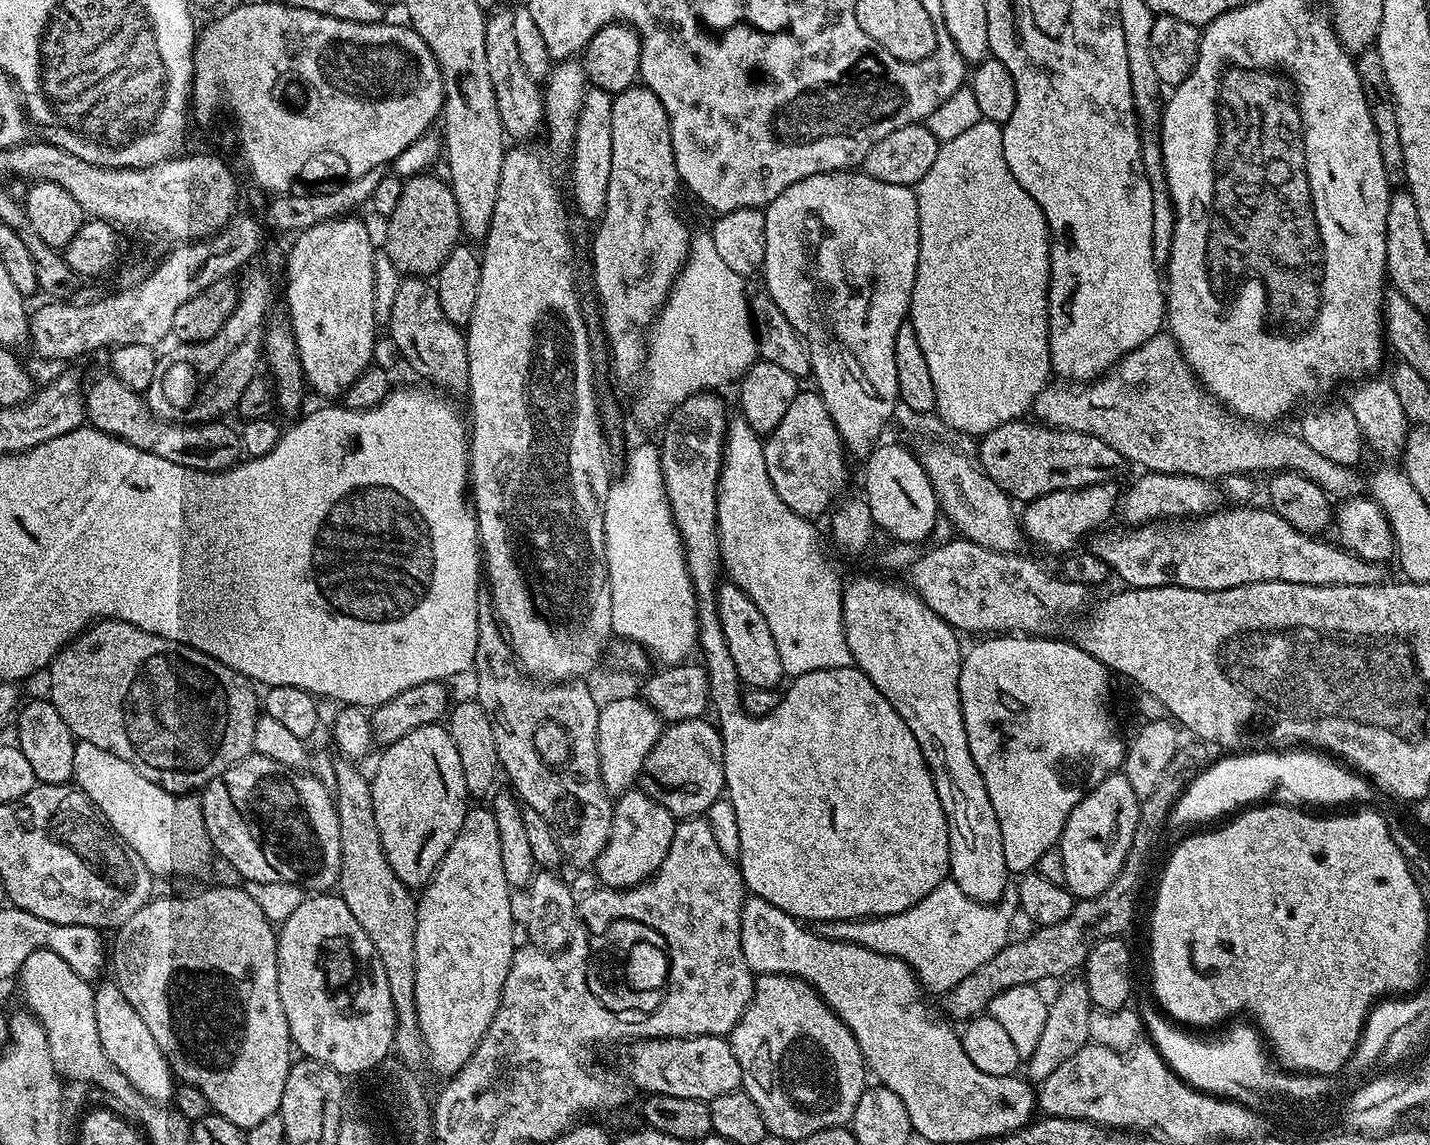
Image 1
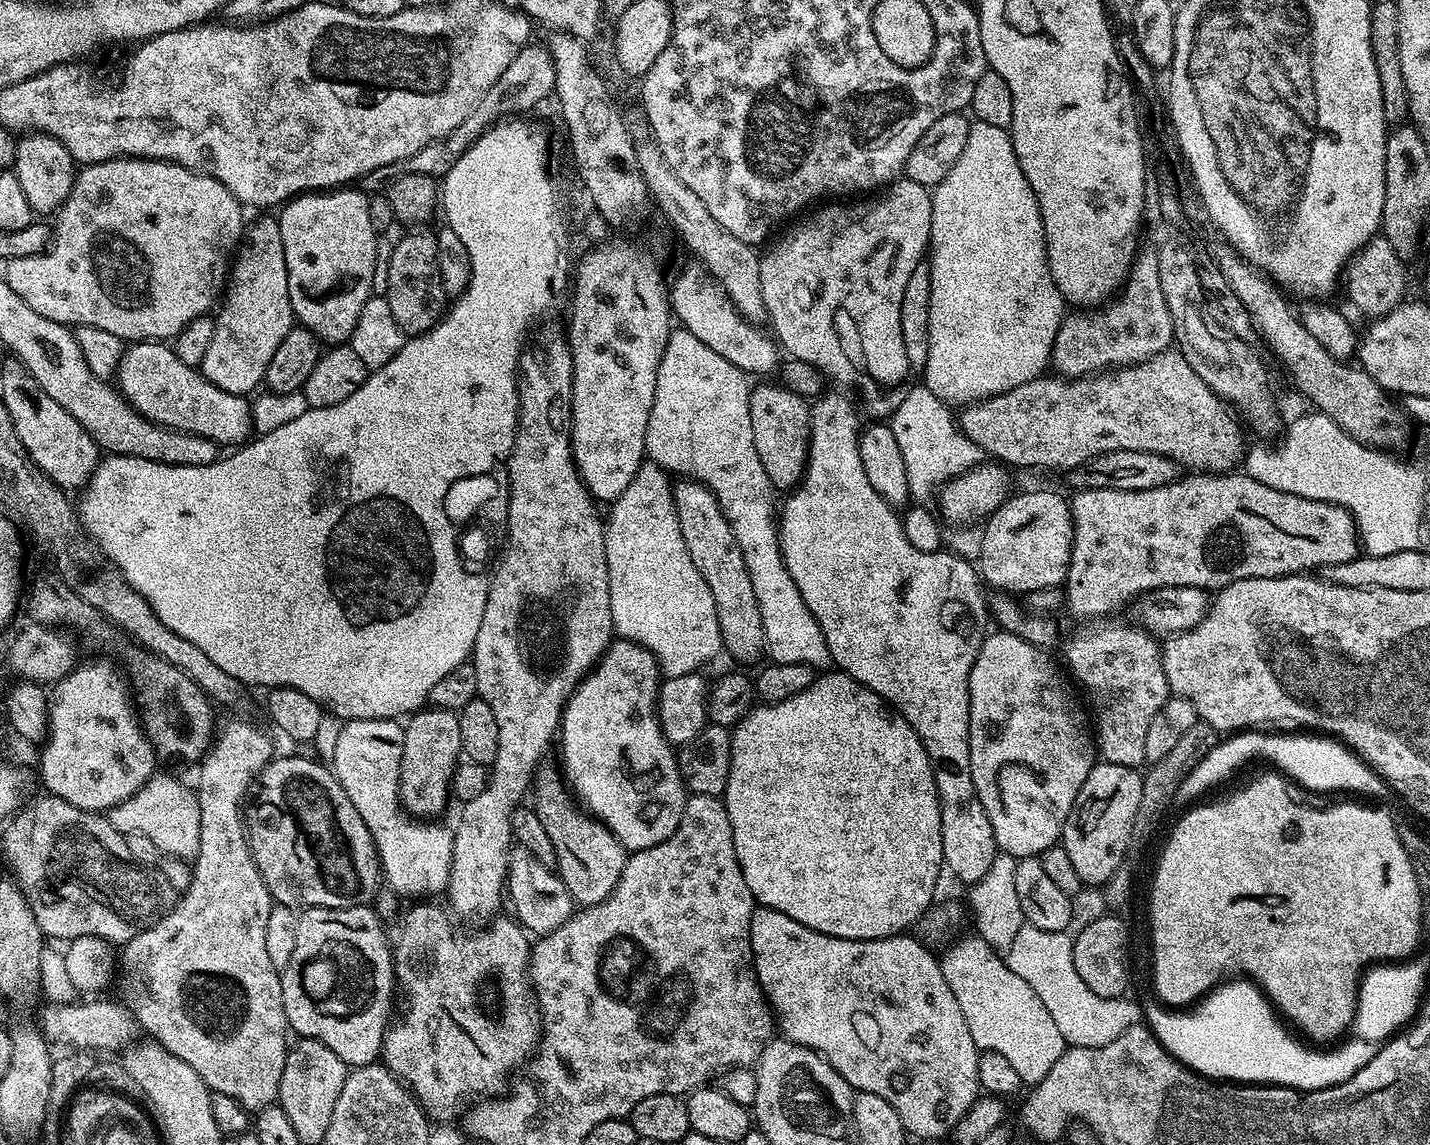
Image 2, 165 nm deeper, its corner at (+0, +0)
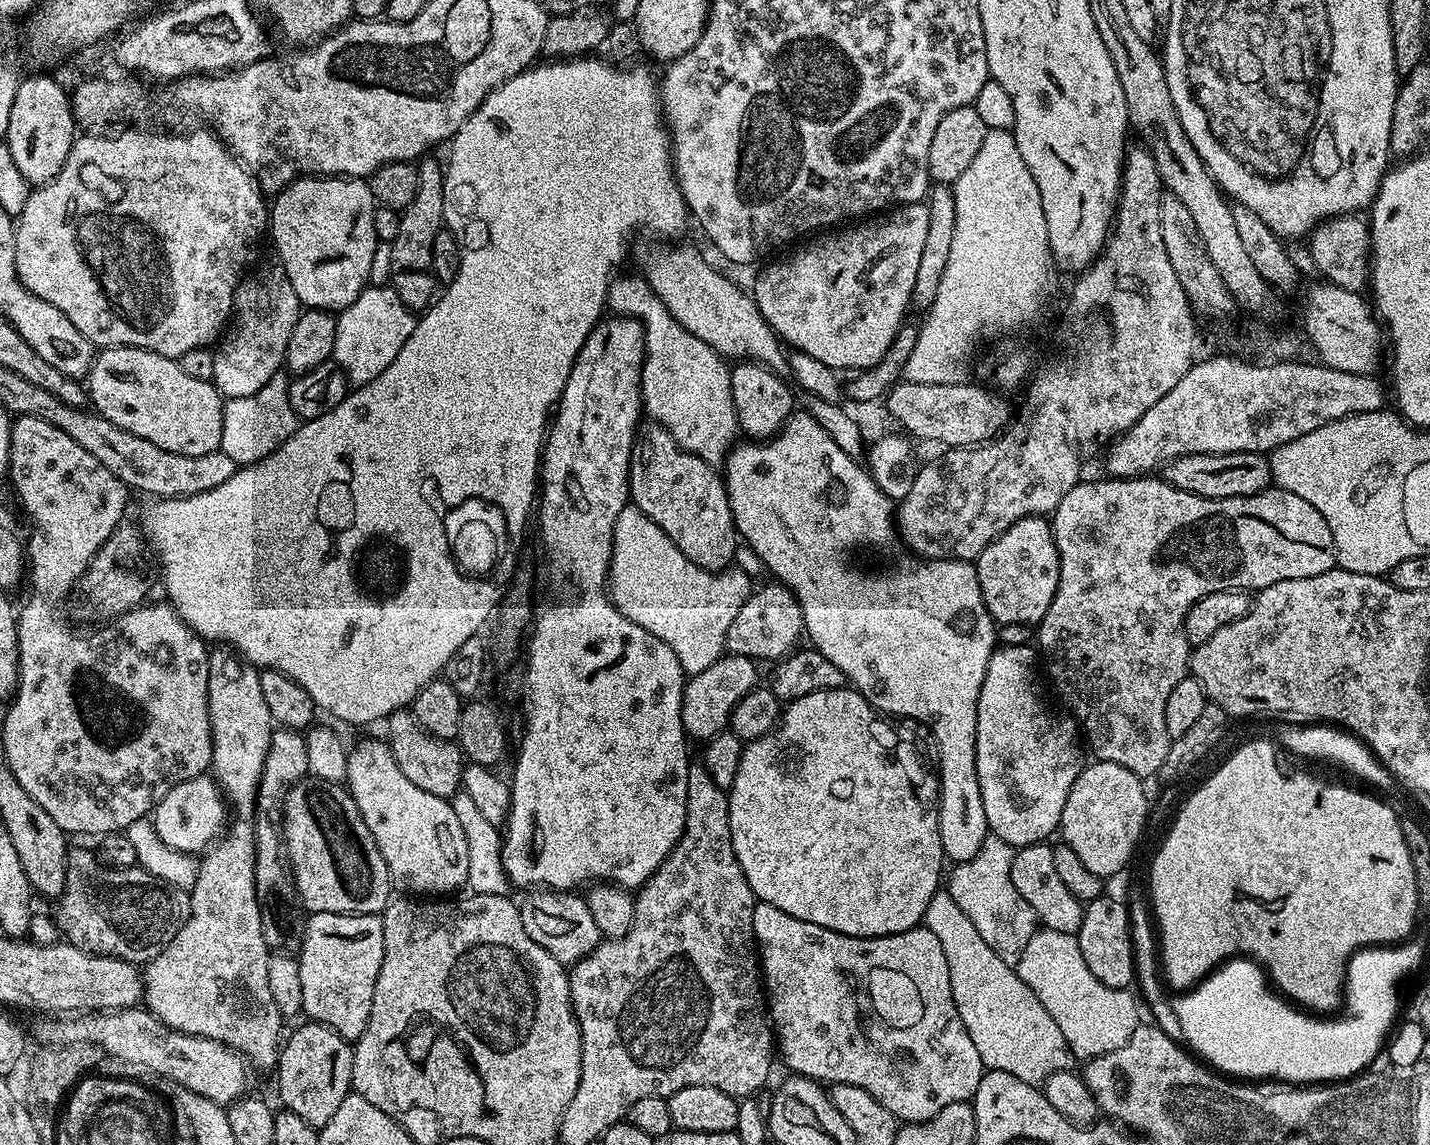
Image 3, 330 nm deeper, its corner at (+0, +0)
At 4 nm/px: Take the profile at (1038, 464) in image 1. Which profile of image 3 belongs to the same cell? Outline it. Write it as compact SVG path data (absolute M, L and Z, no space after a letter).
M1211 452L1186 454L1163 465L1162 478L1170 486L1202 498L1238 498L1258 494L1273 483L1272 465L1263 452Z

